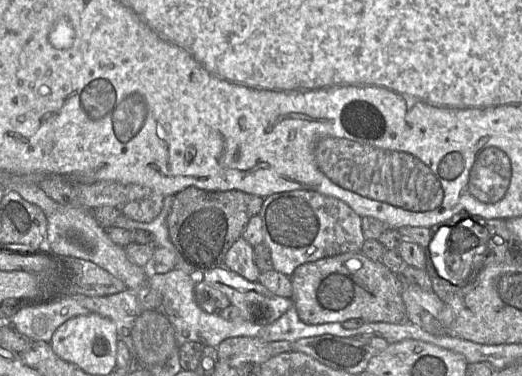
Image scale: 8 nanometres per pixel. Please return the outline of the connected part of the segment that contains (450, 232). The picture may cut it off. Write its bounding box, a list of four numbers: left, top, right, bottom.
[426,218,489,286]

